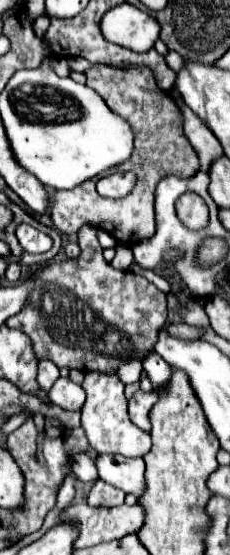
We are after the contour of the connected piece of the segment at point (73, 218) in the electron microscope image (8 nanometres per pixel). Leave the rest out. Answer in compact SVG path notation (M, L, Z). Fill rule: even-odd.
M93 65L87 73L87 85L91 89L95 89L103 99L105 103L109 105L111 111L115 111L117 115L123 115L123 119L133 127L133 133L135 133L135 153L131 155L129 161L125 161L123 165L115 167L115 169L108 169L107 171L93 177L93 179L87 179L83 182L83 185L75 187L75 189L69 189L69 191L55 191L53 199L51 199L51 219L55 223L55 227L63 233L77 233L83 225L91 225L91 227L99 227L107 233L111 233L115 239L119 239L121 243L127 243L127 245L135 245L137 241L141 239L149 239L153 237L155 233L155 213L153 213L153 197L155 197L155 187L161 179L169 177L169 175L175 175L175 177L193 177L197 171L199 171L199 159L197 159L197 153L193 151L191 143L187 141L185 133L183 133L183 117L181 117L181 111L177 107L177 103L171 99L171 95L167 91L161 91L153 79L153 73L149 69L143 69L143 67L129 67L129 69L113 69L111 65ZM119 171L133 171L137 175L137 185L135 185L135 193L129 193L127 197L123 199L105 199L97 193L95 189L95 183L100 178L107 176L107 174L113 174Z

